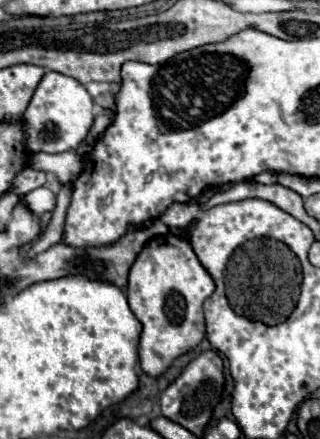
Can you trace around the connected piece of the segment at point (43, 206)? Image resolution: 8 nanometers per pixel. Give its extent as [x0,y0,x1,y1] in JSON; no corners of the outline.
[26,187,56,215]

